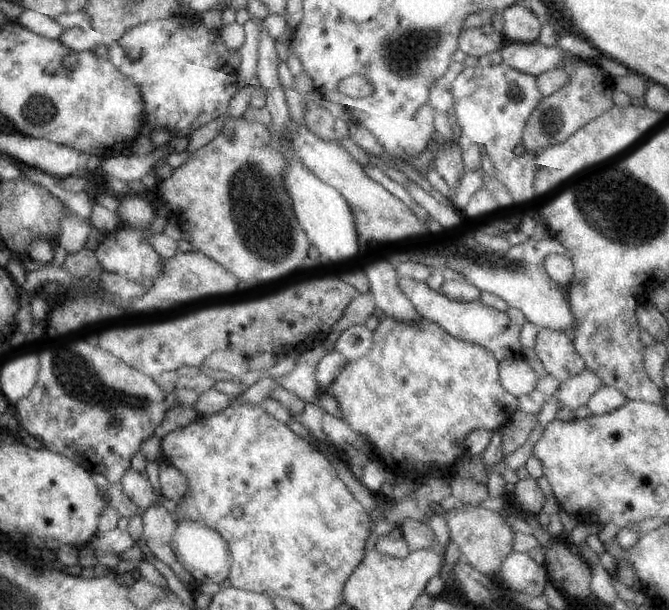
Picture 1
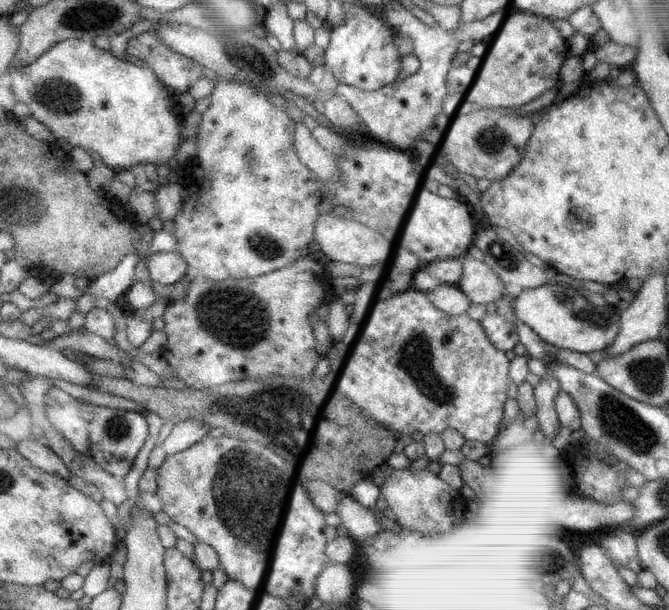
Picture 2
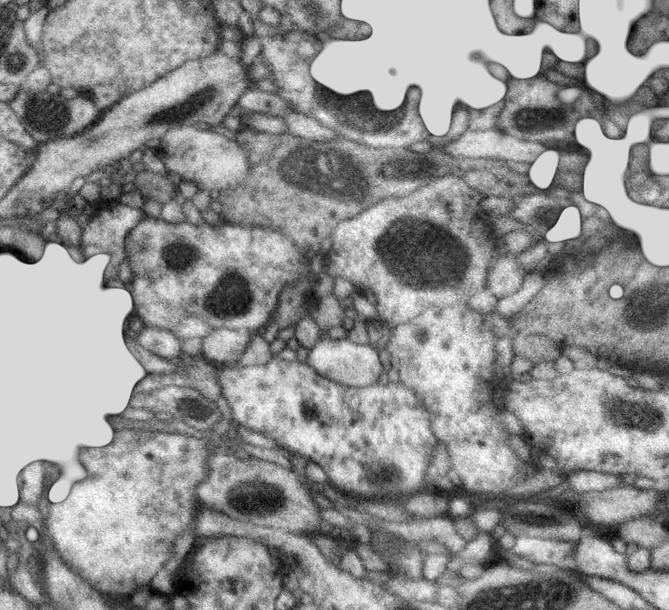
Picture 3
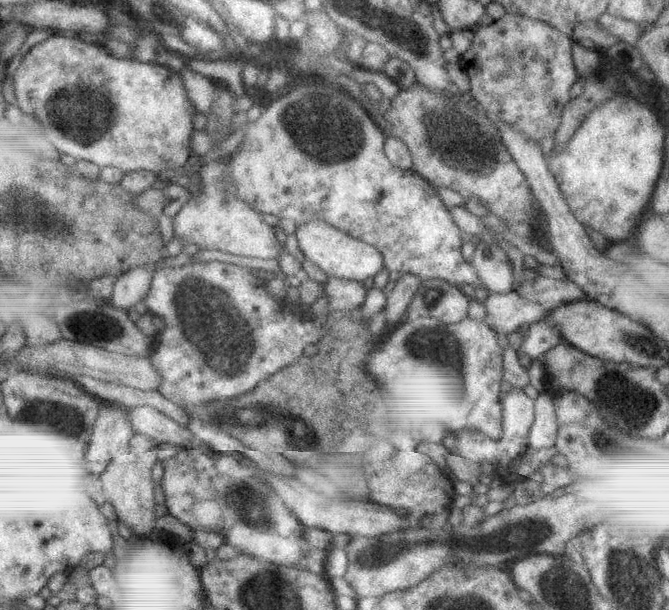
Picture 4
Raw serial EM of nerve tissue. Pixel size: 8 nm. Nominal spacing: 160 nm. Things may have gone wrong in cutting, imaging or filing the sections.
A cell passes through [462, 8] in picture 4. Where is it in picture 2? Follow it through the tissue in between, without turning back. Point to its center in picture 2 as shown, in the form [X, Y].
[397, 116]

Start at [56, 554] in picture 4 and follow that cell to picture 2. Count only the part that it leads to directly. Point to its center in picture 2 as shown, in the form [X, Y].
[21, 524]

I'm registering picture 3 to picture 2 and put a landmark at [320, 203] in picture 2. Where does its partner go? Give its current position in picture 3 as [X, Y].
[392, 404]

